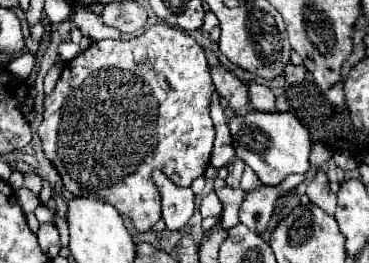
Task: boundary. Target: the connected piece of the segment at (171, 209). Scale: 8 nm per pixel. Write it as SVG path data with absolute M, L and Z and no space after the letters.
M160 170L154 174L154 182L162 194L162 218L170 230L180 230L194 212L192 188L180 188L172 184Z

